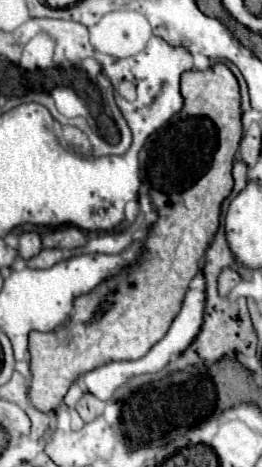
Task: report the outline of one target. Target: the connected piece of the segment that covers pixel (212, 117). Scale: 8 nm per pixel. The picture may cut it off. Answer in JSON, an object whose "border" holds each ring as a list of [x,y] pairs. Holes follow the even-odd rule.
{"border":[[[214,63],[206,71],[186,71],[180,81],[180,89],[184,95],[184,107],[178,115],[174,115],[164,127],[160,127],[146,141],[146,183],[150,189],[152,203],[158,211],[158,221],[148,233],[144,241],[144,253],[138,265],[128,267],[114,279],[96,287],[90,295],[82,295],[74,301],[74,315],[68,325],[58,327],[52,333],[30,333],[30,369],[32,369],[32,387],[30,401],[42,413],[54,413],[68,387],[76,381],[76,377],[92,371],[110,361],[122,359],[140,359],[150,351],[158,339],[162,339],[178,315],[178,307],[188,291],[192,277],[200,271],[200,261],[214,241],[214,235],[220,225],[220,207],[222,201],[230,195],[234,179],[232,179],[232,163],[242,141],[242,109],[240,109],[240,85],[234,73],[224,63]],[[70,335],[70,345],[64,345],[64,337]]]}

